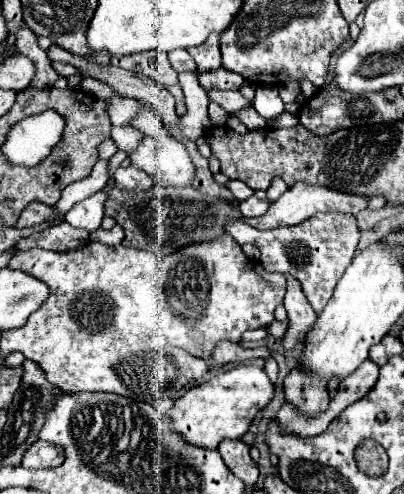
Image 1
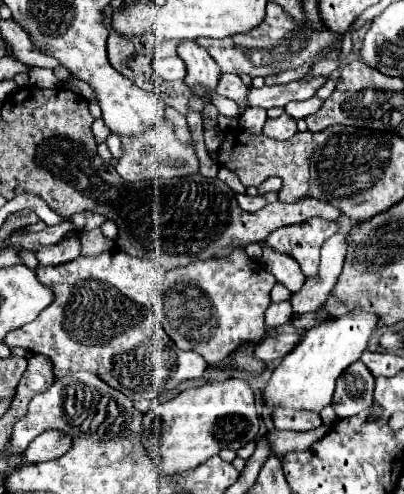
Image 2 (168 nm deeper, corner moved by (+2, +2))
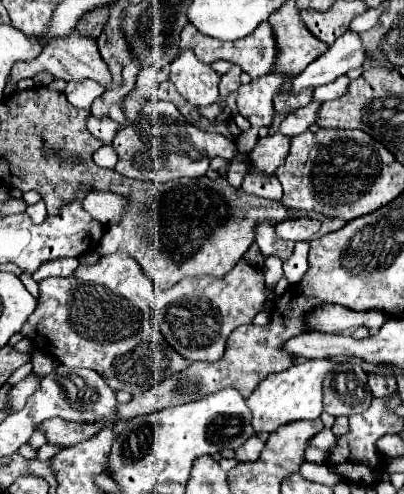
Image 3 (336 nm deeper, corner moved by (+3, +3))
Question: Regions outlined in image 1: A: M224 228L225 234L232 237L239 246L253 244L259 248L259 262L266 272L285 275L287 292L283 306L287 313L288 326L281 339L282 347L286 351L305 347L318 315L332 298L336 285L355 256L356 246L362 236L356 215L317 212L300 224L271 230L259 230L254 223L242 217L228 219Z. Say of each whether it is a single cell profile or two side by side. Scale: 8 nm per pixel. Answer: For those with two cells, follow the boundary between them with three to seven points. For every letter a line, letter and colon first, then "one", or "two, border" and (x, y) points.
A: two, border (285, 275), (292, 275), (299, 282), (303, 294), (317, 315)

